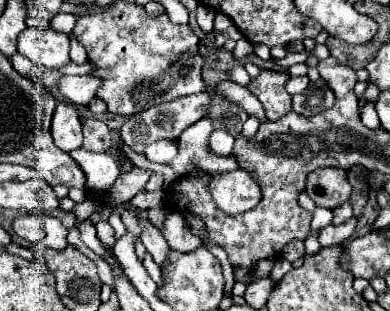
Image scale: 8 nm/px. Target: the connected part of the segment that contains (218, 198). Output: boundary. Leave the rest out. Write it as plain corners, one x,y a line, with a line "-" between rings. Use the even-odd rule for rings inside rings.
214,172
208,180
208,192
224,214
244,214
262,200
262,190
248,172

